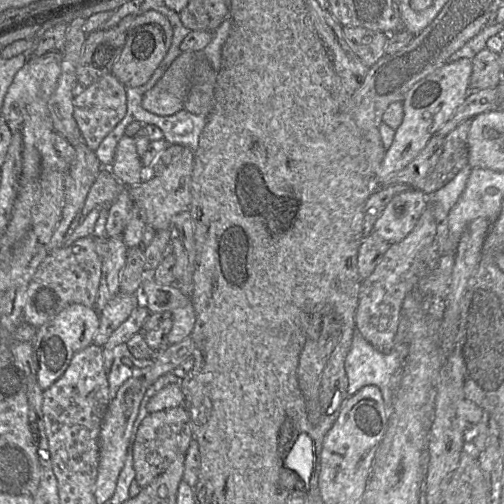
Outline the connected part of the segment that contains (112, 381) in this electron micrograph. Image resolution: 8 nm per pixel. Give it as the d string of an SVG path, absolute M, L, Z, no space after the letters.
M125 343L119 344L114 349L114 359L110 370L107 373L110 401L115 397L122 384L139 369L152 365L153 359L134 358Z

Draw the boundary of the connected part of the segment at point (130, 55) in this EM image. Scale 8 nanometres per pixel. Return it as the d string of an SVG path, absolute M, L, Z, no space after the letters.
M154 10L136 16L126 32L125 44L112 66L111 74L126 88L142 86L167 54L171 40L172 28L165 16Z

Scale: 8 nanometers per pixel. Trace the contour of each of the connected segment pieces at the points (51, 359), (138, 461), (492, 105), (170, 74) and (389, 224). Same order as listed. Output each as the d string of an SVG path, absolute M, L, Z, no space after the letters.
M78 303L68 305L37 328L32 345L37 364L36 377L42 390L48 389L63 375L75 353L93 344L98 328L99 312L95 307L87 307Z
M182 406L148 413L137 429L132 449L135 480L138 485L141 488L149 485L163 473L177 457L185 456L192 440L194 439L190 420Z
M497 87L480 91L470 91L464 102L456 109L453 116L438 130L435 136L445 137L459 124L467 119L473 119L477 115L499 108Z
M182 52L142 98L143 108L158 116L172 116L184 109L197 53Z
M417 189L395 195L376 220L373 232L389 244L403 240L428 207L428 196Z

